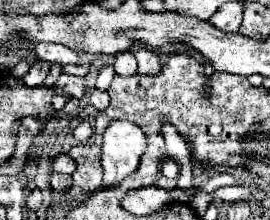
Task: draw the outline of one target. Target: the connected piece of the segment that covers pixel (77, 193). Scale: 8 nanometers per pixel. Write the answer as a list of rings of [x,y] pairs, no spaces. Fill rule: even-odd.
[[[77,145],[71,149],[71,157],[77,163],[77,169],[73,173],[73,185],[69,191],[65,191],[65,199],[69,201],[83,201],[91,193],[99,191],[101,187],[101,147],[95,145]]]

